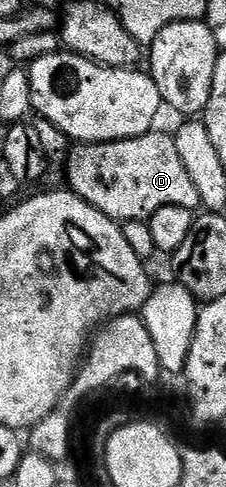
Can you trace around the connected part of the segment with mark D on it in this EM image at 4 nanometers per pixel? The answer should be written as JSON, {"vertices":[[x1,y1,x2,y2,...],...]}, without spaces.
{"vertices":[[152,130,144,136,110,140,104,144,76,143,65,161,66,187,116,222,148,221,153,213,161,210,161,206,198,209,199,195,181,163,174,139,159,131]]}

